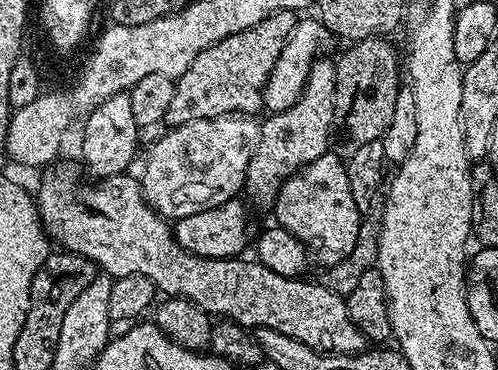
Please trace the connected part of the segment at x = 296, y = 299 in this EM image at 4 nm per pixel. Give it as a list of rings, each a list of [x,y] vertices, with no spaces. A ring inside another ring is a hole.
[[[53,165],[43,171],[44,183],[41,184],[40,191],[35,191],[34,194],[44,233],[55,245],[56,242],[60,245],[57,247],[70,254],[84,255],[113,279],[141,274],[154,283],[161,295],[185,298],[198,304],[198,308],[202,308],[208,315],[237,322],[245,328],[270,328],[274,332],[282,332],[282,336],[290,336],[318,354],[359,354],[365,349],[365,336],[354,324],[354,320],[350,320],[347,301],[341,295],[330,292],[330,288],[326,288],[319,281],[304,282],[308,280],[303,277],[278,276],[278,272],[270,272],[270,268],[266,268],[262,263],[255,260],[243,262],[245,259],[240,256],[194,256],[176,243],[169,219],[156,213],[144,201],[141,183],[137,179],[135,182],[130,176],[131,173],[115,174],[93,181],[93,186],[79,186],[76,183],[75,168],[60,165]]]

